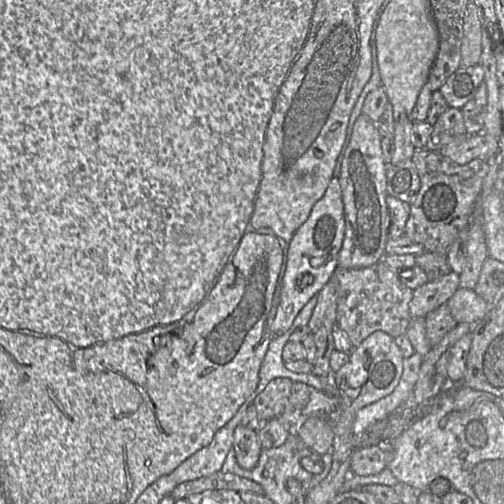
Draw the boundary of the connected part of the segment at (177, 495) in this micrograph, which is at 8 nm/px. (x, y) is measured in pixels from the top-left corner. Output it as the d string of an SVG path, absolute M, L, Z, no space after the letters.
M215 472L211 475L189 480L177 485L171 495L176 499L187 498L206 490L226 489L237 492L254 492L263 494L263 488L253 480L238 476L230 472Z

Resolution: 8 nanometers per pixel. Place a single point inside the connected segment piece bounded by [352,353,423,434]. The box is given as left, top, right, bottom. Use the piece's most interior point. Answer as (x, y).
(366, 416)

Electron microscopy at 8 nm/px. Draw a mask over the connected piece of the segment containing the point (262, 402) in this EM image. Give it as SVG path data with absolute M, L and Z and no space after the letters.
M275 378L268 382L265 388L255 393L252 404L261 421L267 421L280 416L289 403L293 381L289 378Z

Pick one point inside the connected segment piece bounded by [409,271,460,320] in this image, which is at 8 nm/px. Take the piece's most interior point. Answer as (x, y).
(426, 298)

